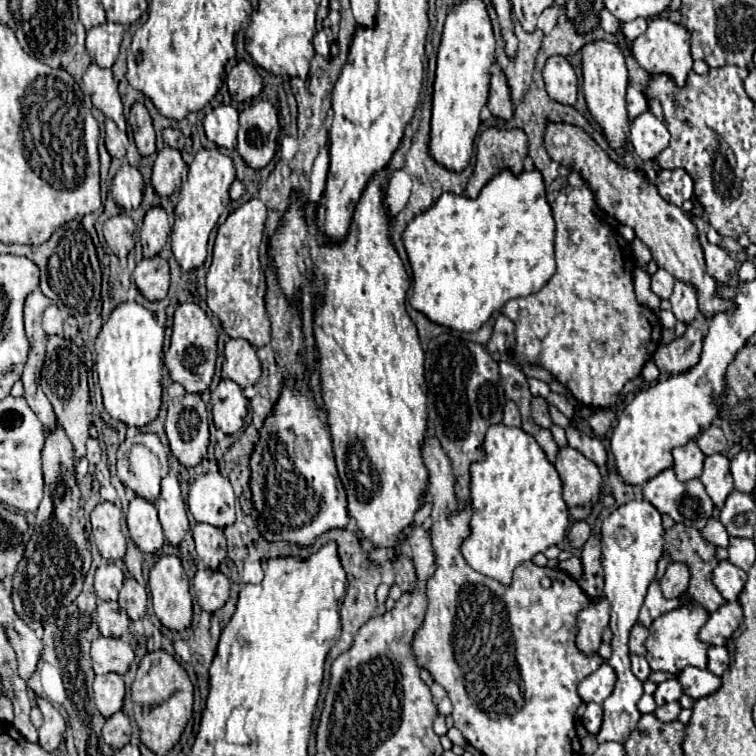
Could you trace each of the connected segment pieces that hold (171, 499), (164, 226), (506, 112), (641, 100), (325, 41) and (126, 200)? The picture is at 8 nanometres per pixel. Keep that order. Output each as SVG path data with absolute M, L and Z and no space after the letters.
M168 473L162 479L160 497L162 501L156 501L158 519L162 523L168 543L178 545L190 527L188 527L188 517L186 517L186 505L180 495L180 483L174 473Z
M160 205L152 207L146 213L144 225L140 229L140 243L142 243L142 249L144 249L144 257L160 253L162 247L166 245L168 233L170 233L170 223L168 223L166 211Z
M500 71L492 73L492 81L490 81L490 97L488 97L488 109L494 117L502 119L502 121L510 121L514 107L508 95L508 87L506 87L506 77Z
M628 85L626 101L628 101L628 117L630 119L634 119L636 115L648 111L648 99L646 99L646 95L642 93L642 89L638 89L634 85Z
M323 29L319 31L314 37L314 50L319 55L324 55L324 57L330 54L331 41L326 34L326 30Z
M124 163L112 181L114 201L122 209L130 211L130 209L136 209L140 205L142 193L144 193L144 179L142 179L140 171L136 167Z

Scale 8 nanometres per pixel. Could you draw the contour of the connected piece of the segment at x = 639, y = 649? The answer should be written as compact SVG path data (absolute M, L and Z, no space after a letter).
M636 623L636 627L632 627L632 635L630 635L630 653L632 655L638 655L638 657L646 655L646 647L644 647L646 637L648 637L648 629L644 629L642 625Z

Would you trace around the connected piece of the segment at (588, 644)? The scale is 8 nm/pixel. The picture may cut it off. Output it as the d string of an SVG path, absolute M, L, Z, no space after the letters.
M592 601L588 609L578 615L578 631L576 631L576 647L584 655L594 655L602 643L602 631L608 627L610 607L608 601Z

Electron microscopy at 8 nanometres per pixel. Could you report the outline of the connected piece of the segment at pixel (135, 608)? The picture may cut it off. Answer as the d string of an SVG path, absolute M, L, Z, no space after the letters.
M126 577L124 579L124 587L120 589L120 597L118 597L120 607L128 613L128 617L132 621L138 621L146 615L146 603L148 603L148 593L146 587L140 585L134 577Z

